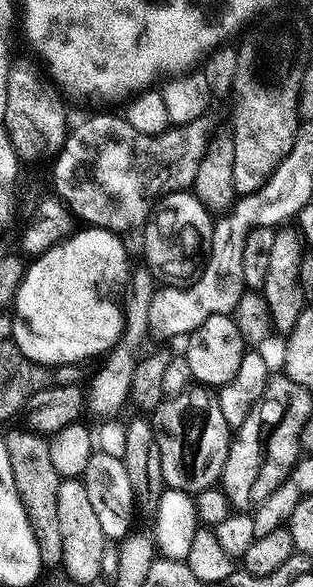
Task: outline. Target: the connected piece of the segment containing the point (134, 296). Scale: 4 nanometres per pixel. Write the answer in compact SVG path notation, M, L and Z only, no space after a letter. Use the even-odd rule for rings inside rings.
M145 267L134 268L131 273L131 280L127 285L127 292L123 297L123 308L125 310L125 326L121 332L121 337L117 344L109 350L107 356L100 362L101 370L97 374L90 376L87 381L87 392L83 401L97 419L113 419L117 413L129 401L129 388L131 387L131 375L135 375L135 367L142 352L141 344L149 337L149 324L147 314L151 308L151 295L155 295L158 289L158 282L153 273ZM105 361L105 362L104 362ZM93 377L93 378L92 378ZM89 385L89 389L88 389Z

